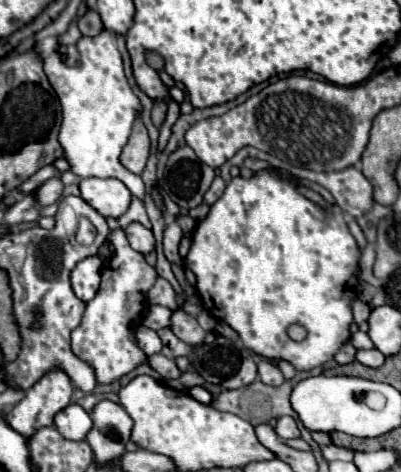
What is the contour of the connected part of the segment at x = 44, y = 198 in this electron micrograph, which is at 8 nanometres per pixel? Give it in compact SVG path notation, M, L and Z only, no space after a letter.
M54 176L54 178L46 180L46 182L38 188L38 192L36 192L38 204L40 204L40 206L54 204L54 202L62 196L62 190L64 190L64 184L62 184L60 176Z

